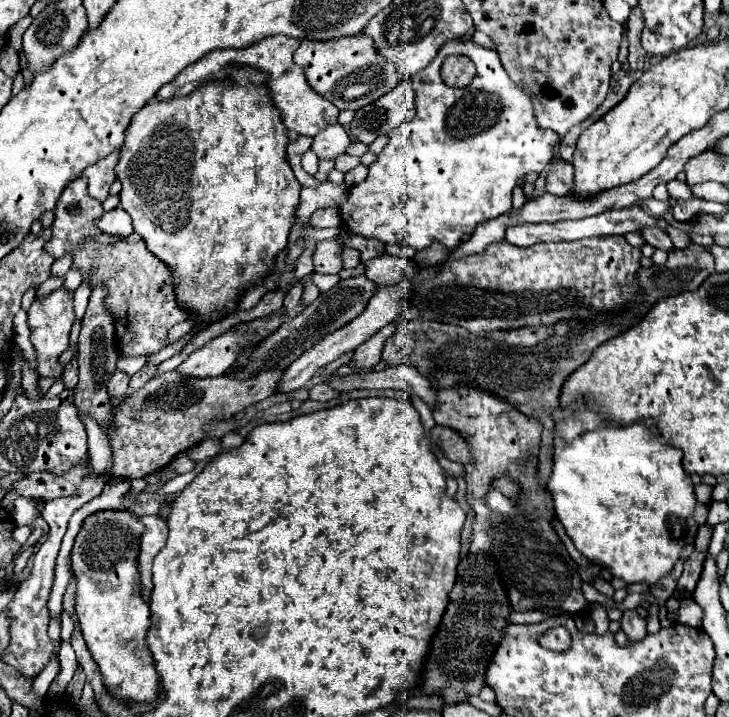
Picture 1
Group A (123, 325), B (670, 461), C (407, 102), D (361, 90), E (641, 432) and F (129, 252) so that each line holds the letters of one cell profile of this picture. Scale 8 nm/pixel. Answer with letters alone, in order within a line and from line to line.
A F
B E
C
D

